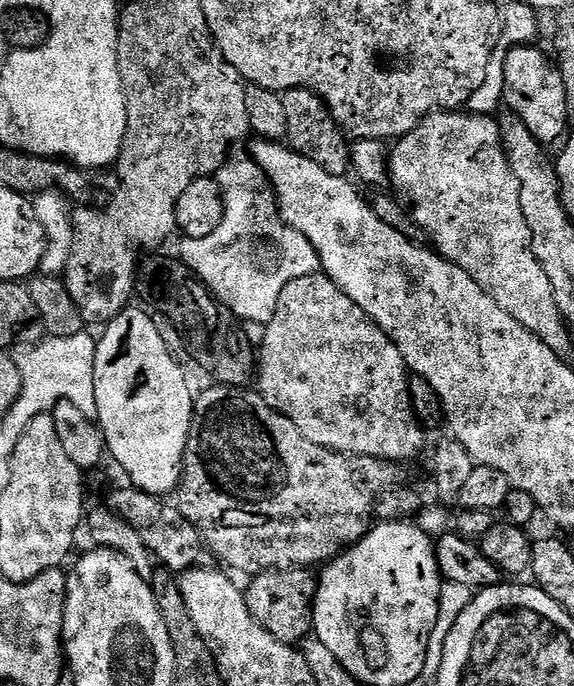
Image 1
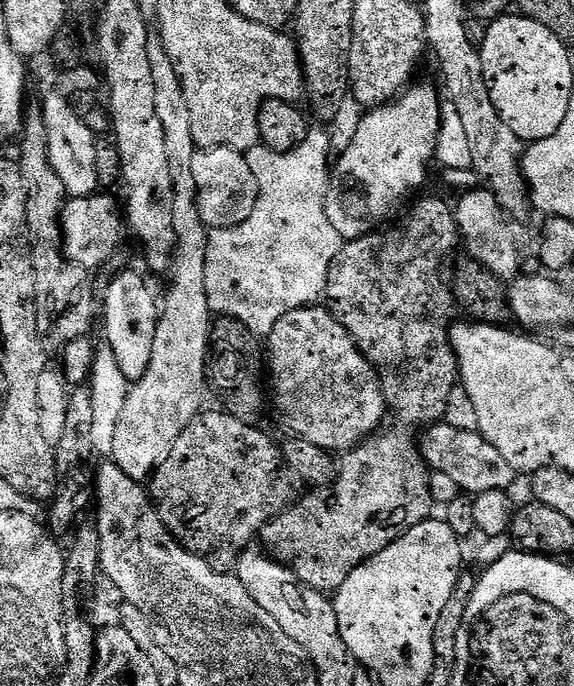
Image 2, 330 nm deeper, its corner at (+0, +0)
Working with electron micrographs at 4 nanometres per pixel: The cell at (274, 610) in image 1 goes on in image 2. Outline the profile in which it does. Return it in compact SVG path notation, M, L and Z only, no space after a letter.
M428 196L425 200L418 201L397 224L391 224L377 227L375 230L358 237L356 240L347 241L341 247L338 258L334 258L334 262L330 266L326 307L328 311L338 318L338 322L342 322L345 330L354 338L354 342L360 348L360 352L376 367L376 373L380 376L380 385L384 390L384 397L388 403L391 415L393 417L396 415L396 424L390 425L391 423L389 423L383 430L373 432L367 440L357 444L355 448L349 448L347 452L339 457L338 471L333 483L327 486L313 487L311 489L312 493L309 496L301 495L292 507L287 508L285 512L281 512L279 516L275 516L265 526L262 533L262 541L264 540L265 544L263 544L263 547L272 559L279 560L280 563L291 568L292 573L306 586L310 586L314 590L325 594L335 594L342 586L342 582L346 582L346 578L355 568L365 564L371 556L376 556L382 550L386 550L386 546L394 543L399 536L406 534L411 528L418 526L423 520L427 520L433 515L434 505L432 503L432 495L430 494L430 482L428 481L430 469L428 463L426 463L424 457L420 454L417 442L418 433L437 422L443 421L446 414L446 406L450 399L450 392L458 385L460 379L460 364L456 361L456 351L452 345L452 326L457 319L456 312L458 313L458 305L456 296L452 292L451 283L446 279L446 268L444 272L444 263L448 259L450 259L449 261L453 259L452 251L458 246L461 247L462 244L460 227L456 225L456 214L453 205L451 203L447 204L444 200L439 200L436 196Z

